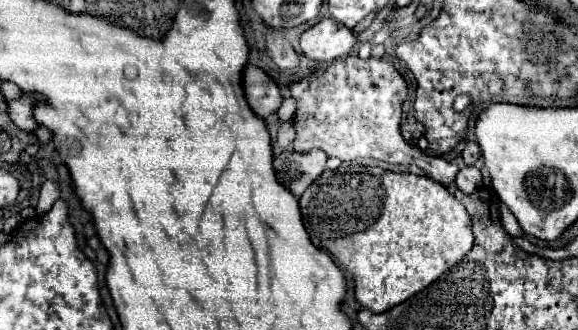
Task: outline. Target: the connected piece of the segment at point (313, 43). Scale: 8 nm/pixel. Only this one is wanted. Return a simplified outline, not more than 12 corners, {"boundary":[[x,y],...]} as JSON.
{"boundary":[[333,19],[301,35],[313,61],[351,55],[357,37]]}

